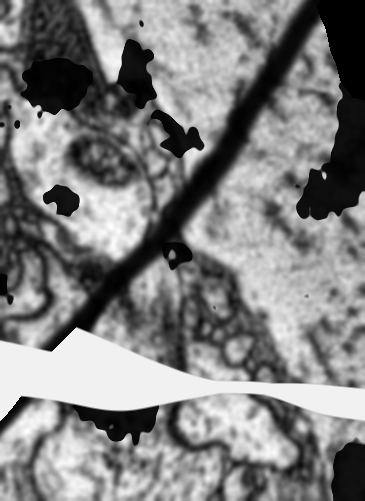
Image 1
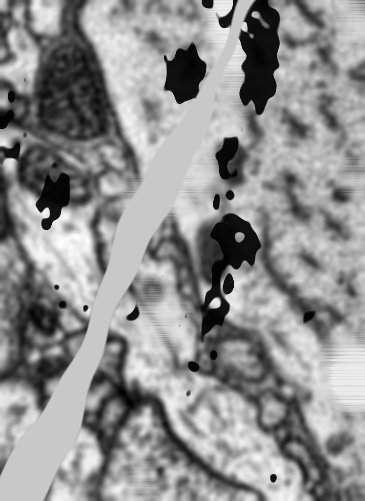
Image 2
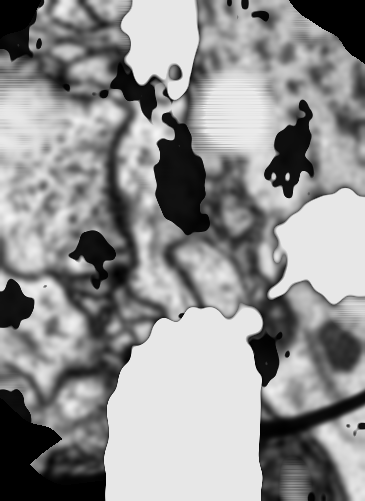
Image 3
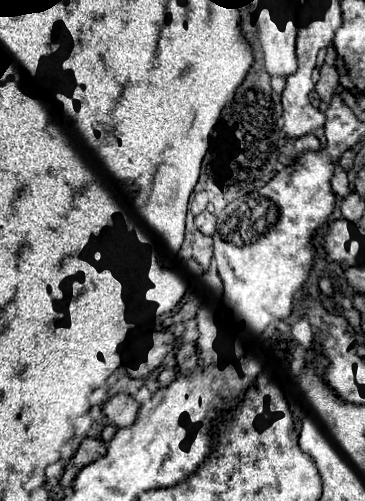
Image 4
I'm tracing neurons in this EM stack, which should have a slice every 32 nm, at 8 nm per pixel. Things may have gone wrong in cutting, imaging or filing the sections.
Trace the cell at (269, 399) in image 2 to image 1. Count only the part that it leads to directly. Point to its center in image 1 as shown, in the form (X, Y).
(238, 348)

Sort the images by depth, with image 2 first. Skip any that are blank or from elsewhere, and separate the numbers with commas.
2, 3, 4, 1

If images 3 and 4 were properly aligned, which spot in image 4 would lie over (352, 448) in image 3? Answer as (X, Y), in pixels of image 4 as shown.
(197, 103)

